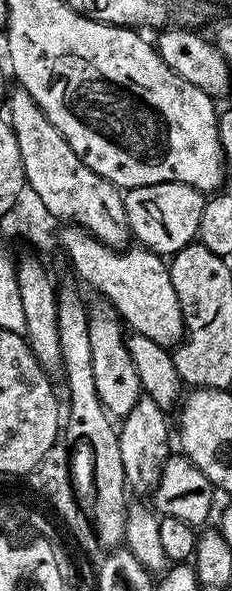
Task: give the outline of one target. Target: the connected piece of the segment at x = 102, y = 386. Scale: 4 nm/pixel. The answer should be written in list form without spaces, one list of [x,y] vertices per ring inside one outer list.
[[[97,300],[90,302],[88,309],[88,340],[92,344],[92,376],[96,380],[96,396],[100,396],[100,404],[111,419],[121,420],[132,412],[132,407],[143,397],[140,376],[136,372],[136,364],[126,347],[127,327],[110,302]]]

